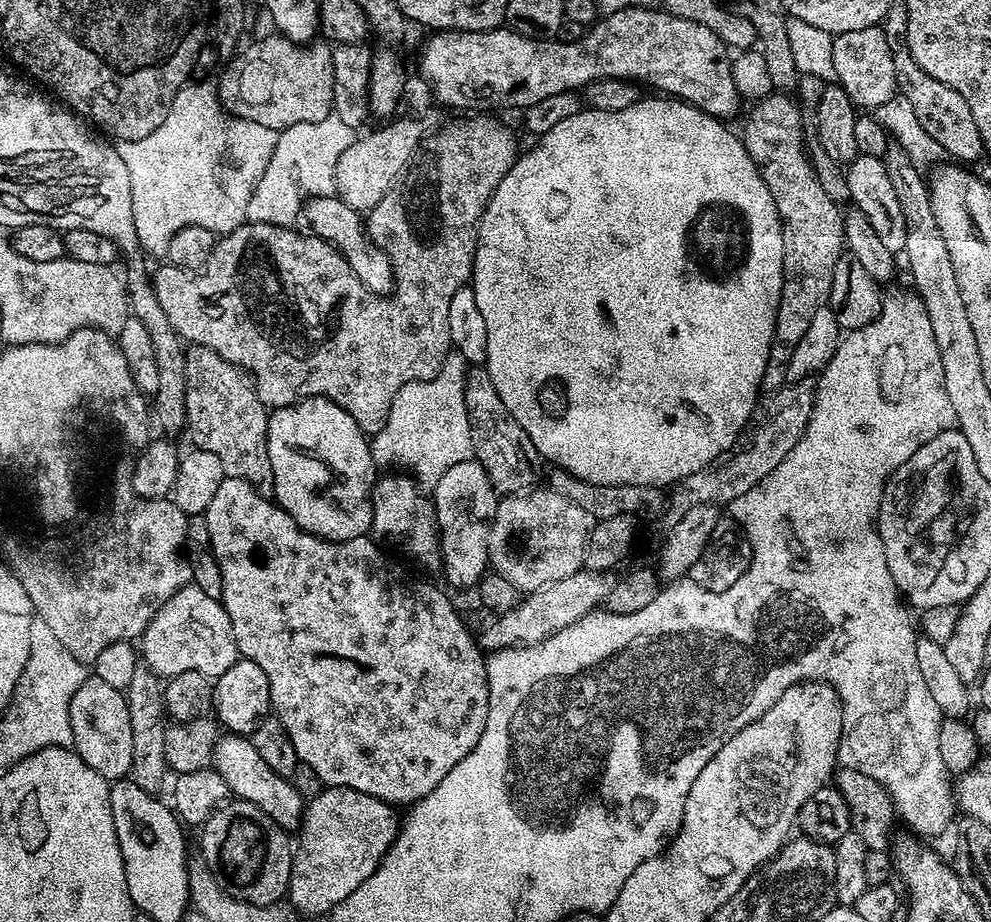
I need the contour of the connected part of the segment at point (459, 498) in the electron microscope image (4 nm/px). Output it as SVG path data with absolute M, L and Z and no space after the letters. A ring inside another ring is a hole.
M474 458L446 470L433 485L432 492L437 532L440 533L441 563L446 578L454 586L475 587L489 567L489 530L499 504L498 494L486 470Z

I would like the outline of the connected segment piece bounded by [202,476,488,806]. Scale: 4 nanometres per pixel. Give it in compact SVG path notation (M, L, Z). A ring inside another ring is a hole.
M227 477L218 494L210 501L210 506L202 514L209 531L208 547L216 566L220 569L222 594L220 600L230 618L234 634L236 651L243 659L254 662L266 670L270 682L270 698L275 719L290 734L294 742L297 761L306 763L318 774L324 786L329 788L353 788L362 794L370 794L379 800L385 800L393 806L411 806L417 800L430 794L482 738L482 730L488 717L488 665L477 637L464 625L462 617L456 613L452 600L440 588L427 584L424 580L415 580L400 564L395 564L375 539L359 536L353 540L321 540L302 531L286 514L279 504L273 502L265 493L257 492L250 482Z

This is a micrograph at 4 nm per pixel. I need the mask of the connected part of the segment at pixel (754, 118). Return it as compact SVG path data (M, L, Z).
M772 94L760 100L752 108L748 121L744 124L742 139L744 149L750 154L762 182L770 190L774 198L774 206L780 215L780 223L784 225L784 285L780 291L780 304L776 307L776 329L772 335L772 345L768 355L768 365L764 371L764 384L775 390L788 380L788 363L790 354L794 354L794 346L806 334L806 326L810 326L810 318L820 308L829 303L832 296L832 283L836 280L836 267L840 264L840 255L845 255L844 215L841 205L832 201L822 190L815 170L805 151L806 131L800 121L800 108L788 94Z

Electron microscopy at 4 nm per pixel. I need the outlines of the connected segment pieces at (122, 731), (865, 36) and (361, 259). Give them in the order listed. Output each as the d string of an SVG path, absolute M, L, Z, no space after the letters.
M95 674L74 690L74 698L70 698L70 730L72 731L72 748L98 774L102 774L109 782L125 779L131 770L131 755L133 753L133 735L131 733L130 710L127 708L127 698L121 689L102 682Z
M881 25L837 33L832 46L832 65L835 81L846 90L847 96L857 107L875 110L896 94L898 85L893 55L890 54L889 43L886 42Z
M337 195L315 196L305 203L302 216L305 222L307 220L313 235L322 237L323 240L327 240L339 249L361 284L380 295L392 294L395 289L392 263L384 249L372 242L361 213L355 208L346 206L344 200Z

